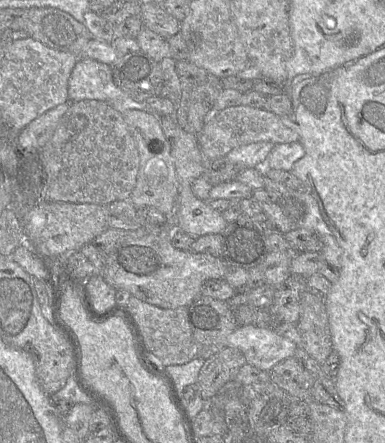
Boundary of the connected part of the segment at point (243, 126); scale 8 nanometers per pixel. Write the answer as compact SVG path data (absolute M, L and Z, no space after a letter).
M248 105L231 106L221 110L197 135L201 152L207 161L226 158L233 149L256 142L284 144L299 141L299 135L286 126L282 118L267 109Z

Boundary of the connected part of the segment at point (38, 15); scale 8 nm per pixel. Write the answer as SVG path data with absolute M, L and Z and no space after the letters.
M50 7L26 9L22 30L47 47L74 55L81 55L85 45L92 39L84 24L68 13Z

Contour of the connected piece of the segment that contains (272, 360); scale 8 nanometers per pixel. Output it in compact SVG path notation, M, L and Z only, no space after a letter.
M238 326L227 338L226 347L240 350L246 363L269 372L280 361L294 356L298 345L274 329Z

